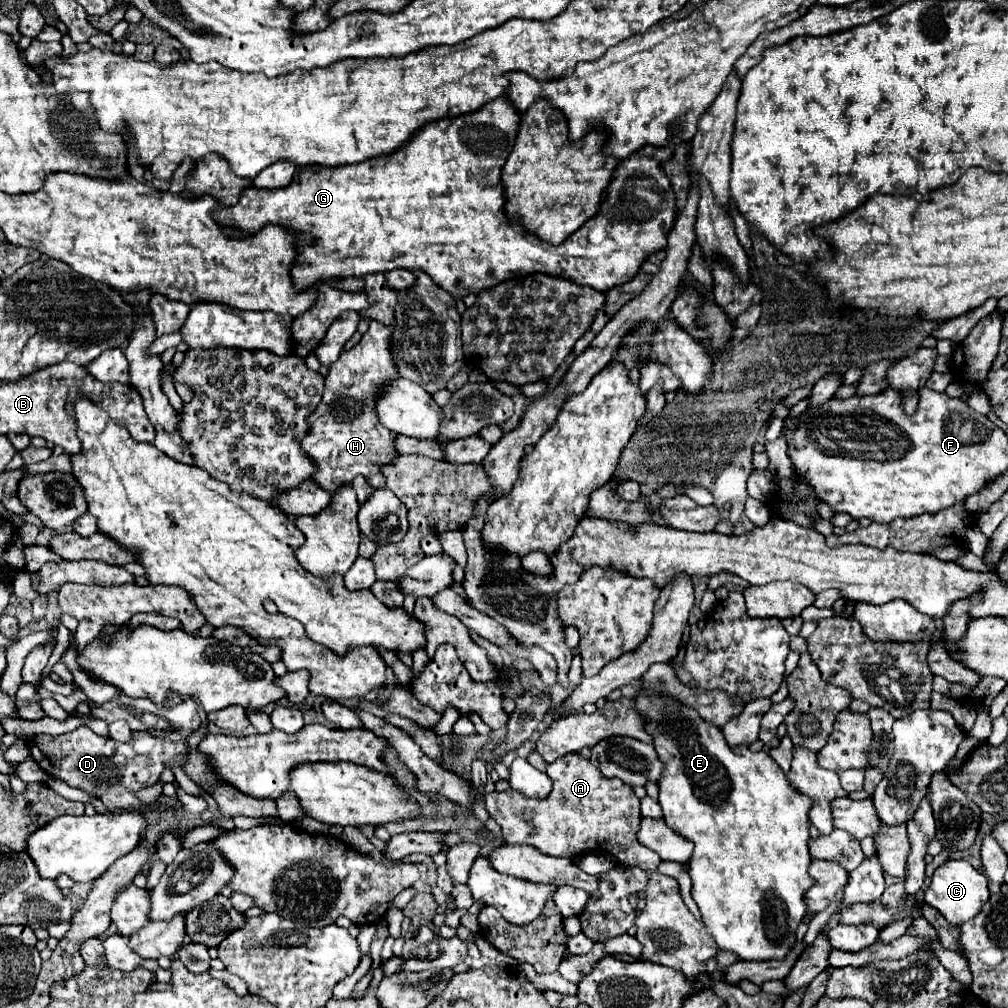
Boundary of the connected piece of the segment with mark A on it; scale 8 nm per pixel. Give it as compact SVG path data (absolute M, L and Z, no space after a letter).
M566 754L548 766L552 792L544 800L522 798L516 790L486 794L486 810L500 824L508 844L530 844L548 856L576 860L580 854L604 854L624 866L656 870L660 856L644 848L638 838L640 800L622 780L608 780L582 754Z

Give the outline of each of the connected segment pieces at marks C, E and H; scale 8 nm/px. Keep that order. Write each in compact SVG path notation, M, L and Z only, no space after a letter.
M948 860L942 866L938 866L932 874L930 888L926 890L926 902L936 908L950 924L960 924L964 920L974 918L984 902L988 900L988 882L986 876L980 874L970 862L966 860Z
M640 690L638 696L634 698L636 704L636 712L642 716L644 728L646 732L652 736L652 744L660 756L660 760L664 760L664 776L660 776L660 792L658 792L658 802L662 806L664 812L664 822L676 830L678 834L682 834L684 838L694 842L694 852L692 858L688 862L690 870L690 878L692 878L692 898L698 904L704 924L708 926L708 934L712 934L712 938L716 940L720 950L730 950L736 952L742 960L782 960L788 950L792 948L792 944L796 944L796 928L802 922L802 918L806 916L806 904L804 904L804 894L806 890L814 884L814 880L808 874L808 866L810 866L810 854L808 854L808 812L812 808L812 800L808 796L804 796L802 792L796 792L796 788L792 788L792 784L788 784L786 774L782 772L782 768L764 752L752 752L748 748L748 744L740 744L736 750L728 746L728 742L724 740L724 734L718 726L708 724L706 720L700 718L698 712L694 712L694 708L686 708L686 704L680 704L676 698L666 696L662 692L648 692L648 690Z
M370 322L362 340L352 350L342 352L324 378L320 406L308 420L310 430L300 442L300 448L304 448L316 464L316 476L312 476L312 480L328 492L334 492L340 484L352 482L356 476L364 476L372 488L384 488L386 482L380 474L380 466L398 456L394 450L394 434L376 420L374 410L380 388L388 384L388 380L398 378L390 354L390 336L392 326Z

